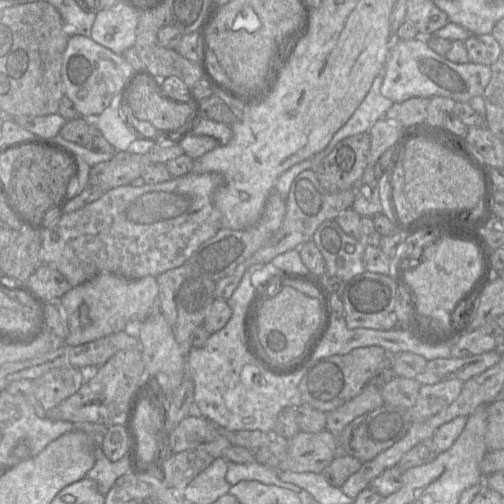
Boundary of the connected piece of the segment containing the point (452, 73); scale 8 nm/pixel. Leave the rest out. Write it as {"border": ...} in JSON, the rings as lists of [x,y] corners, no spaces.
{"border":[[[419,36],[410,40],[393,39],[385,62],[385,75],[381,94],[394,103],[413,97],[449,97],[456,102],[469,102],[475,96],[483,95],[492,77],[490,66],[476,63],[458,64],[434,52],[426,39]]]}

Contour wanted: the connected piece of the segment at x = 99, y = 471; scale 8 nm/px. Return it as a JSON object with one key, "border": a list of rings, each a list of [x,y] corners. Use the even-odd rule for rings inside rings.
{"border":[[[97,446],[95,463],[86,477],[95,481],[99,493],[105,496],[120,476],[131,472],[130,468],[127,452],[121,459],[113,462],[105,456],[102,448]]]}

